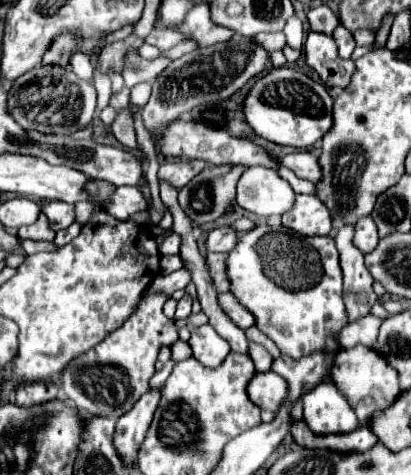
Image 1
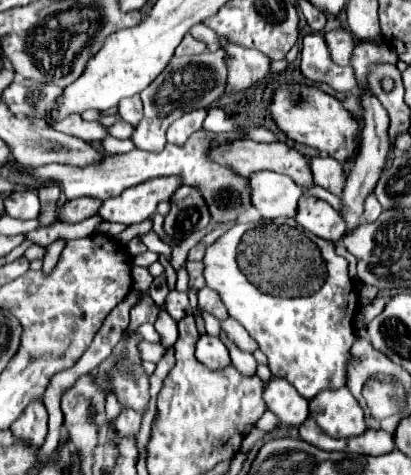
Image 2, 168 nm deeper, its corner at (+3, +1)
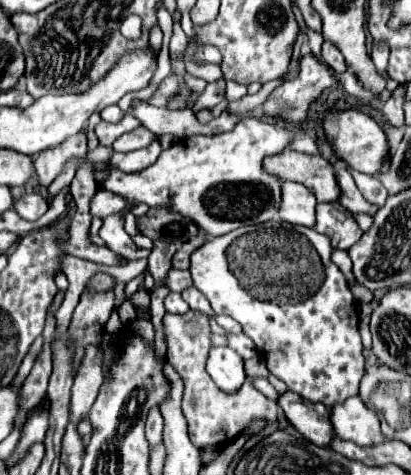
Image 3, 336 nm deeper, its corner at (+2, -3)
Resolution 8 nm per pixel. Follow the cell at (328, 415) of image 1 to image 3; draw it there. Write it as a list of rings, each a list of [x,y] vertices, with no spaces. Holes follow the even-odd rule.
[[[359,396],[333,406],[331,422],[341,440],[351,440],[357,446],[377,446],[385,442],[385,436],[379,430],[379,416],[369,410]]]

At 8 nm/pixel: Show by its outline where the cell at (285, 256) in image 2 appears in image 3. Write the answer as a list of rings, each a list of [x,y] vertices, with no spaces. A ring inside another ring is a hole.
[[[283,220],[237,228],[229,234],[207,238],[205,244],[191,254],[189,272],[193,276],[193,286],[205,294],[215,314],[227,314],[243,326],[243,332],[255,342],[269,372],[283,380],[291,392],[329,408],[359,394],[365,358],[357,330],[357,302],[345,276],[331,262],[331,244],[327,236],[313,228],[287,224]]]

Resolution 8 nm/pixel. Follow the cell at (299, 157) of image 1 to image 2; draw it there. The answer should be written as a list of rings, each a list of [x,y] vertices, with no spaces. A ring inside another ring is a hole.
[[[316,156],[316,158],[308,158],[308,166],[312,170],[314,184],[326,188],[332,194],[342,194],[346,182],[342,162],[338,162],[332,156]]]

